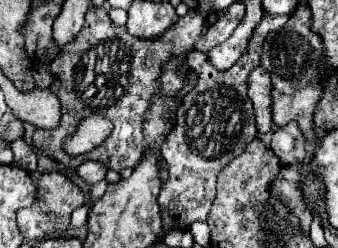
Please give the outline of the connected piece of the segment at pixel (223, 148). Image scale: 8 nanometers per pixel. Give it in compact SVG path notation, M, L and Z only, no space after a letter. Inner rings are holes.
M264 16L256 28L244 56L228 70L220 72L208 64L208 54L194 50L186 64L198 74L198 86L186 94L176 110L176 126L162 144L162 158L168 162L168 182L162 184L158 204L162 208L162 228L188 228L196 220L206 220L216 196L218 172L256 138L254 108L248 100L248 76L260 66L260 52L272 28L280 28L288 16Z

